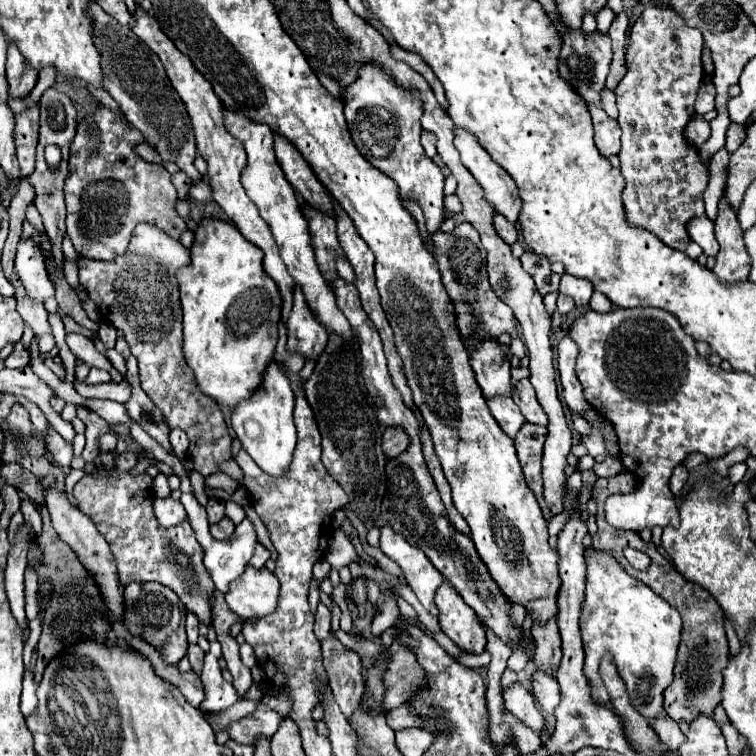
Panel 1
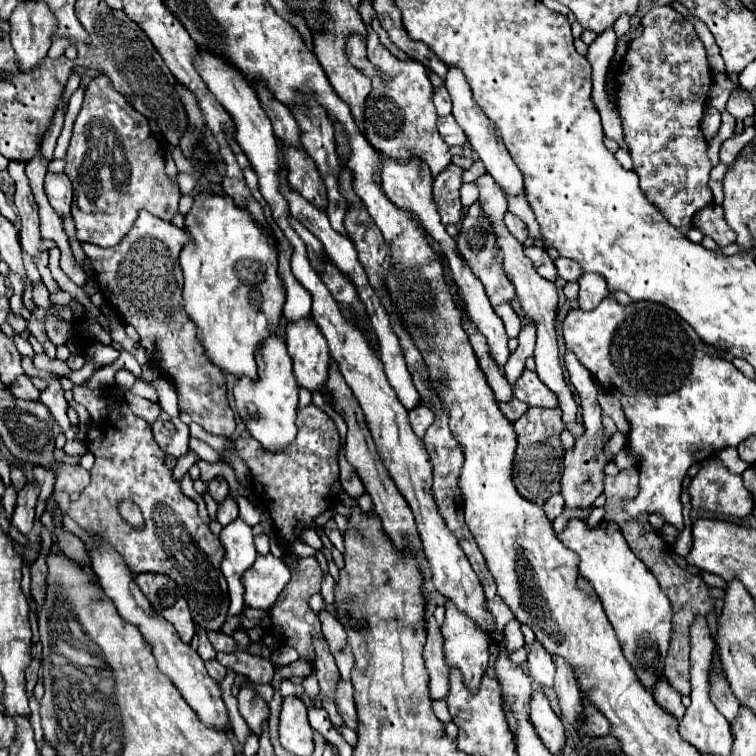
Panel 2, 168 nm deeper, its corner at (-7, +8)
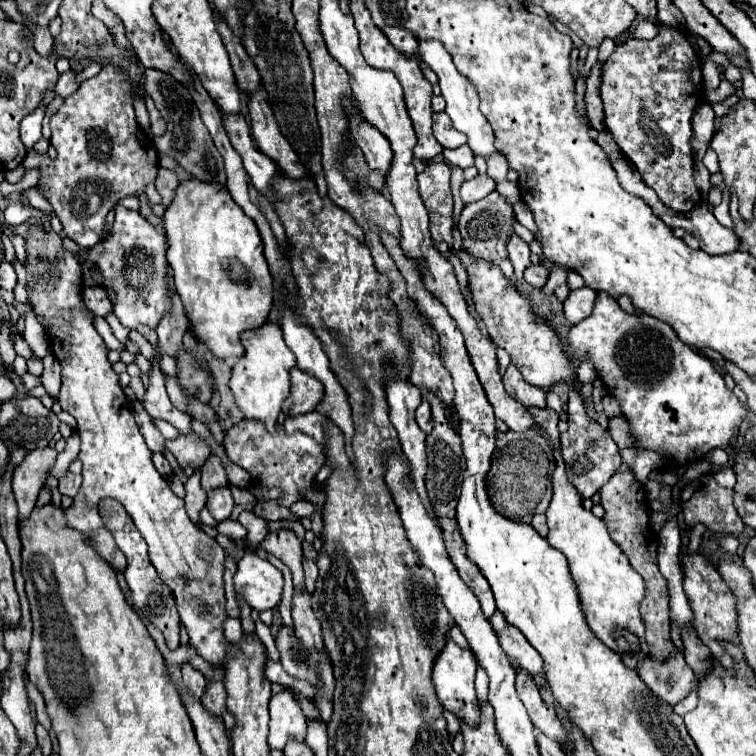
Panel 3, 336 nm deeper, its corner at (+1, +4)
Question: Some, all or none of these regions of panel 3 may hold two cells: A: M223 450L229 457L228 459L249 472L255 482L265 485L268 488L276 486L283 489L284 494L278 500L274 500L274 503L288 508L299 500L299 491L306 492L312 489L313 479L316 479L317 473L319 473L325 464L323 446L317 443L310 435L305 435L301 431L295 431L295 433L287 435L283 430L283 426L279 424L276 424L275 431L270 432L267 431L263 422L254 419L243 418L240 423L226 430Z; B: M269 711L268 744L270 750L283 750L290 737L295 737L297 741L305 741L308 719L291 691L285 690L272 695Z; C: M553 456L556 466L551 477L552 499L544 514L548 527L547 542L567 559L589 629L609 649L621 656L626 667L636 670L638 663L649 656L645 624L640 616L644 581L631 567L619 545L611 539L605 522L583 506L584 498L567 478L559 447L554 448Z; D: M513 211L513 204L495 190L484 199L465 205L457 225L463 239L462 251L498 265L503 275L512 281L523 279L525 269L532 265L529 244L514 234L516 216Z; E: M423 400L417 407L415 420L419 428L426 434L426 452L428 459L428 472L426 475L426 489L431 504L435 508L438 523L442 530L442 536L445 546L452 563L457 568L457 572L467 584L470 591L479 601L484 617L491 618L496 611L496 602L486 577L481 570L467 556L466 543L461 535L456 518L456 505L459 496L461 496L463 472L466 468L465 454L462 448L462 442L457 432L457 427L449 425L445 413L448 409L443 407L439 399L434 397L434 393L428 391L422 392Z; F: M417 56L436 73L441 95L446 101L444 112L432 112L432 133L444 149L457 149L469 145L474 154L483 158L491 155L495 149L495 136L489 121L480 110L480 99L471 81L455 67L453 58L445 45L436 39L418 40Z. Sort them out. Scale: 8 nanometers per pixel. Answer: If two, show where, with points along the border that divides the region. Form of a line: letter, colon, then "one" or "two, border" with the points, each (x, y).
A: one
B: one
C: one
D: two, border (514, 234), (507, 241), (506, 251), (516, 278)
E: two, border (424, 399), (430, 404), (433, 423), (431, 431), (427, 436)
F: two, border (444, 111), (451, 123), (467, 137), (466, 143)

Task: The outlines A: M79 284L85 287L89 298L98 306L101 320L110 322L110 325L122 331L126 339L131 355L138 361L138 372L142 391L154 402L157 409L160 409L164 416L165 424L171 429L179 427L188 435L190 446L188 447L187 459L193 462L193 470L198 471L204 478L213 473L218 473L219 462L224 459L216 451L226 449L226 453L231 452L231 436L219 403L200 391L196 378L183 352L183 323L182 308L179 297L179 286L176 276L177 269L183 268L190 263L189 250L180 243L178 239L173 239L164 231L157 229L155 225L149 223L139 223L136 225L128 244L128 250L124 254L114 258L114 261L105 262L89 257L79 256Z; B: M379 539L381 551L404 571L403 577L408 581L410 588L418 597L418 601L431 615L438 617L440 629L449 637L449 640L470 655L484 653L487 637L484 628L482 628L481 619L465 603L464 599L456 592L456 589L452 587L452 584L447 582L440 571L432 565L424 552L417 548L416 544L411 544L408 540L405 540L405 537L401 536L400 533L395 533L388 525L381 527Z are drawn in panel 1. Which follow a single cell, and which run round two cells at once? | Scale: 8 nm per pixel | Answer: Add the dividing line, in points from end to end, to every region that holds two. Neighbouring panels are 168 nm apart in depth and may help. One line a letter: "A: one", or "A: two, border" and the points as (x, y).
A: one
B: two, border (445, 580), (434, 593), (434, 604), (438, 610), (437, 616)

